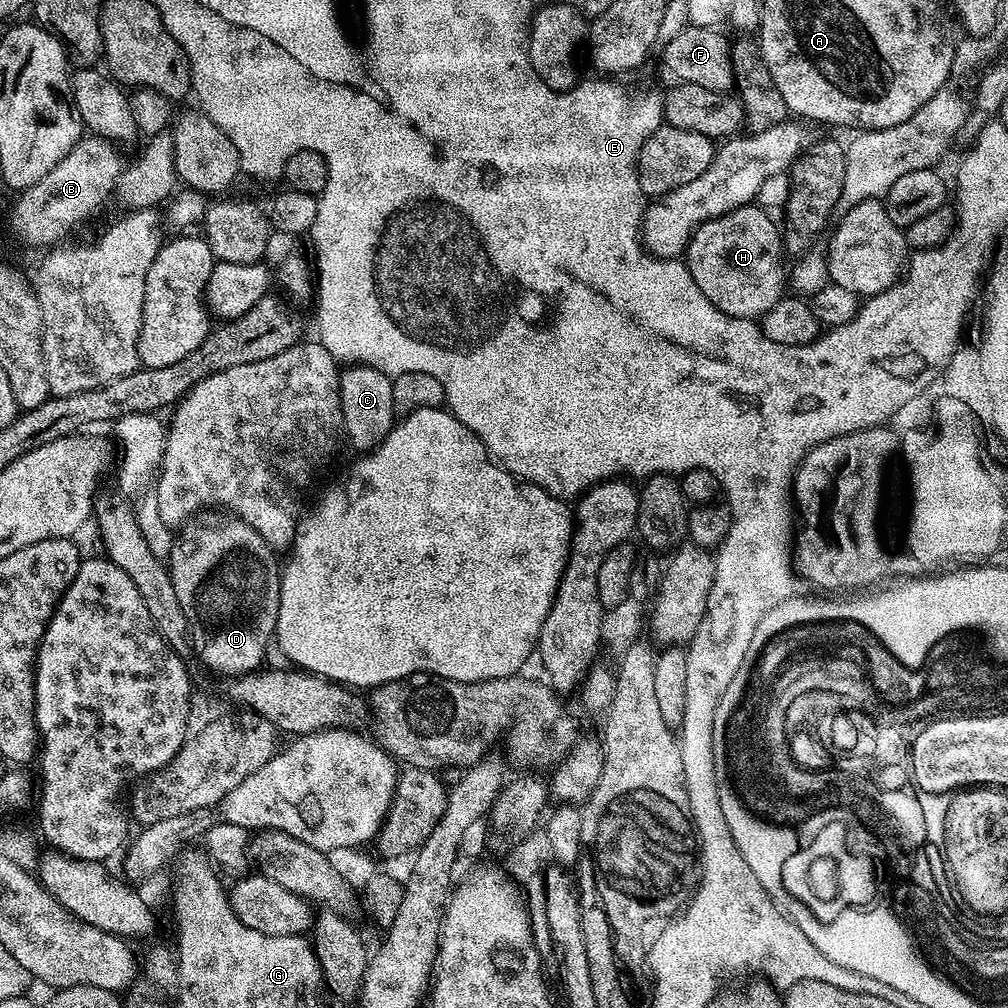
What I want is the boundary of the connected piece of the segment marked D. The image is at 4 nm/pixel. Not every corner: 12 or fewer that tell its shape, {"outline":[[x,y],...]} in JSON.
{"outline":[[245,520],[188,522],[170,557],[190,648],[223,678],[265,663],[274,550]]}

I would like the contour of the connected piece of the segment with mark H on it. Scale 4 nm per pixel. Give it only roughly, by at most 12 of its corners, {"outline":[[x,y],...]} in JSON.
{"outline":[[755,203],[700,224],[686,263],[727,316],[786,292],[781,229]]}

